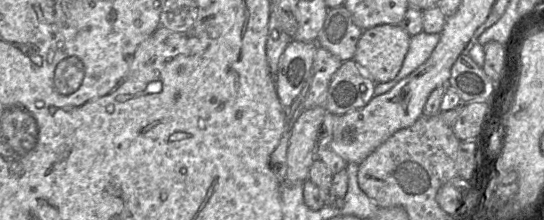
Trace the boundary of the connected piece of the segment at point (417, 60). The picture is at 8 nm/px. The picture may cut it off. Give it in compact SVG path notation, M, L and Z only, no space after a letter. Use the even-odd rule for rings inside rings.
M424 31L411 36L408 52L397 76L385 83L375 83L375 96L390 91L398 82L410 75L421 66L432 54L440 40L439 33L426 33Z

